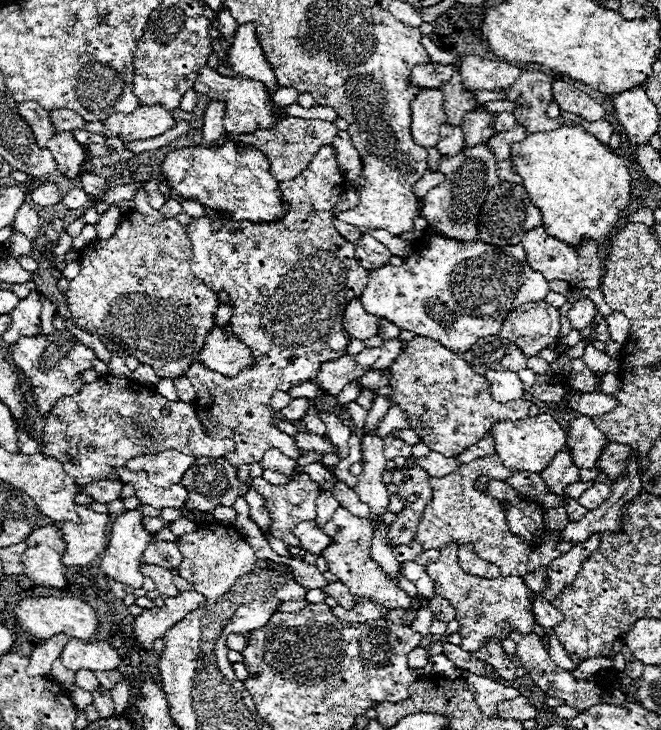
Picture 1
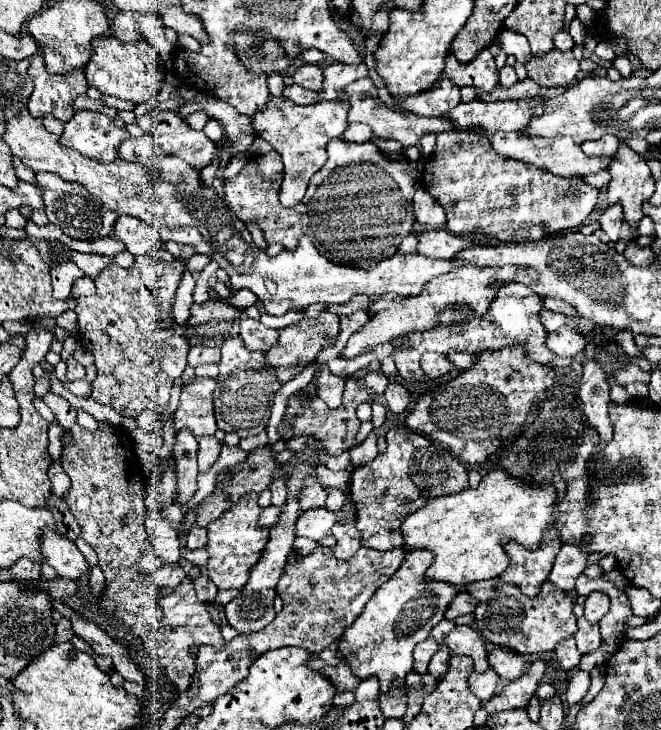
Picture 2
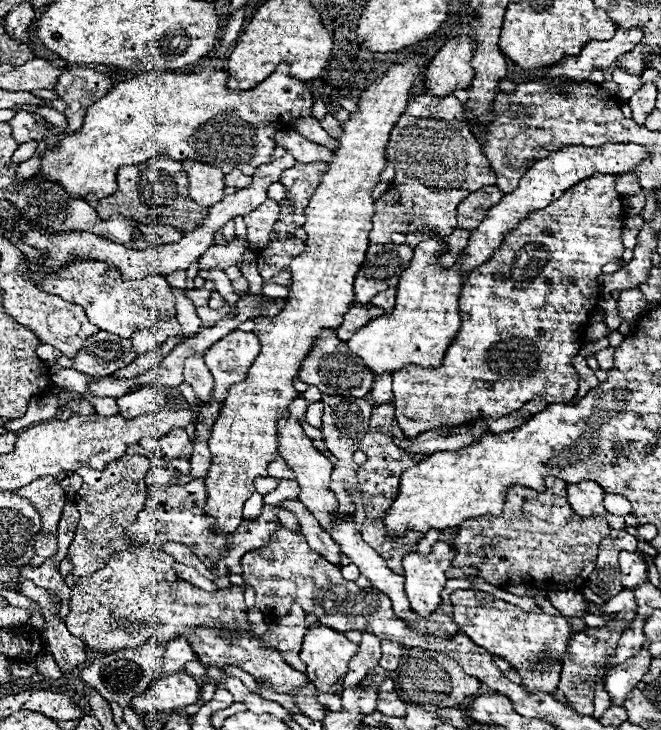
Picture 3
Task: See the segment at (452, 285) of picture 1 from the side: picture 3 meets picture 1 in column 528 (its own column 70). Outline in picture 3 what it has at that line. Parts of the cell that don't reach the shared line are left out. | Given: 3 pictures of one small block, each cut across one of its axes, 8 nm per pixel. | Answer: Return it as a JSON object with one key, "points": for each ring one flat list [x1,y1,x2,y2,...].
{"points":[[92,260,74,262,66,270,48,274,42,288,54,296,64,298,66,302,82,306,92,324,100,326,100,330,118,334,122,338,130,338,134,332,142,328,152,328,154,324,160,324,164,318,176,316,174,312,176,298,164,276,150,274,144,280,122,282,120,272,106,266,106,262,92,262]]}

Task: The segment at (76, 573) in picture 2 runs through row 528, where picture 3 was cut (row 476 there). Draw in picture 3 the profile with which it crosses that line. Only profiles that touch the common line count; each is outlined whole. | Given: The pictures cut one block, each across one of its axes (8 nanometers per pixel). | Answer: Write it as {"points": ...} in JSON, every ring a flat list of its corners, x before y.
{"points":[[50,476,40,478,38,482,32,482,26,488,20,488,14,494,28,498,36,506,36,510,42,516,42,530,46,534,54,532,58,528,60,514,62,514,62,508,64,508,64,500,66,500,64,498,66,492,56,482,56,478,50,478]]}

